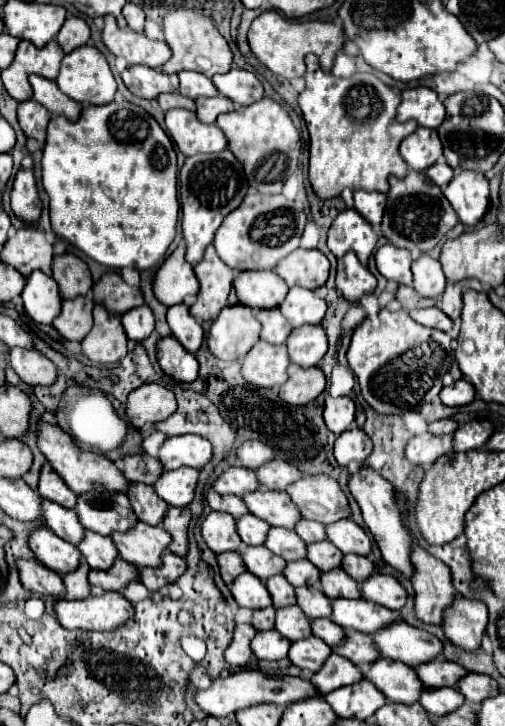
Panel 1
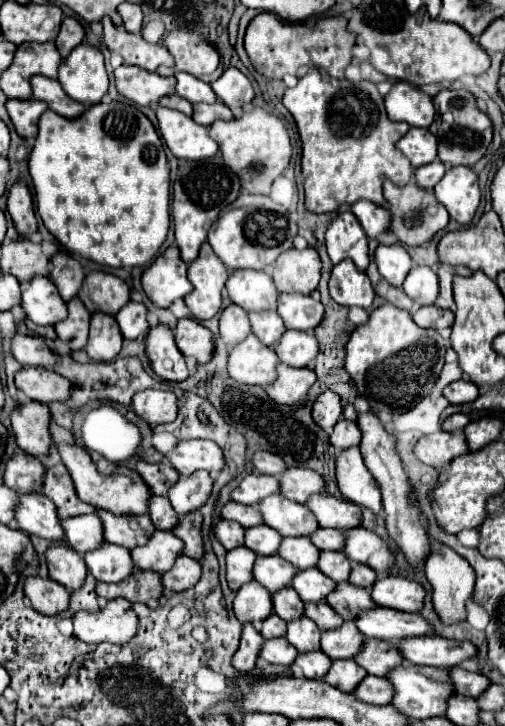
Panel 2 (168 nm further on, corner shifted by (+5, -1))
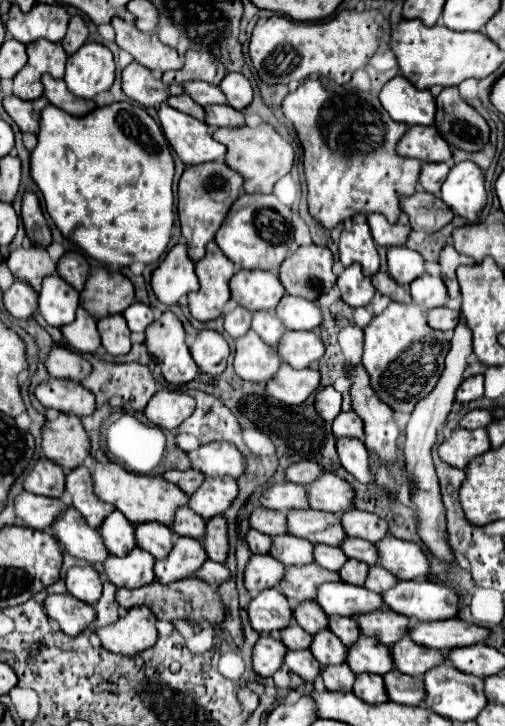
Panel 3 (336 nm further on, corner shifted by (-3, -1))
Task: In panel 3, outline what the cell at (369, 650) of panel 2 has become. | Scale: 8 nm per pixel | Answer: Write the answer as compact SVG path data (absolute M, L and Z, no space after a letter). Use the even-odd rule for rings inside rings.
M402 638L398 644L392 646L392 658L396 664L396 670L410 674L410 676L422 676L430 668L446 662L446 652L436 648L426 648L416 644L412 638Z

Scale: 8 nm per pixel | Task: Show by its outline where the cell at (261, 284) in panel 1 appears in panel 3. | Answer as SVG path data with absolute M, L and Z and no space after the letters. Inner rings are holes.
M238 270L228 280L228 288L232 298L248 312L274 310L286 294L278 276L268 270Z

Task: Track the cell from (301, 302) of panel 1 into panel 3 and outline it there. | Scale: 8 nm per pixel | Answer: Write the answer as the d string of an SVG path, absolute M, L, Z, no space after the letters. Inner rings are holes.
M288 294L276 306L276 316L282 320L286 330L314 330L322 322L322 312L316 302Z

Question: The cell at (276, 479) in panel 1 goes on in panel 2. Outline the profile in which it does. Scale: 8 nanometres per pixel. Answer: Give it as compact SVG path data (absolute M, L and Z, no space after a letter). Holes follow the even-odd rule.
M286 468L280 476L280 494L288 500L306 504L312 492L322 492L324 480L310 468Z

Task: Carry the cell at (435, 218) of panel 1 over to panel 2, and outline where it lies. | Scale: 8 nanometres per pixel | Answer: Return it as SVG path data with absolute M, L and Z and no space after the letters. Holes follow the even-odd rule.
M384 178L384 198L388 204L388 210L392 214L390 222L390 232L398 238L400 244L406 246L422 246L432 240L432 236L446 228L448 224L448 212L446 208L436 200L436 196L416 184L406 184L406 186L396 186L388 178Z

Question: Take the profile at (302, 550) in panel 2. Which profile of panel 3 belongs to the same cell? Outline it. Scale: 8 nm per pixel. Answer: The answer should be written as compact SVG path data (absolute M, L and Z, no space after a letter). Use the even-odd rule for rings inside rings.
M316 544L316 564L320 564L322 568L338 572L346 564L346 560L348 560L348 556L340 548Z

